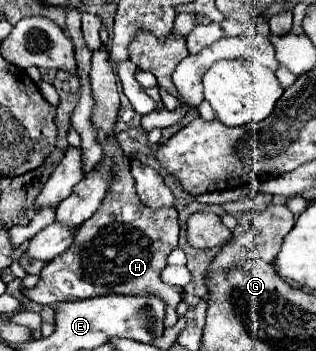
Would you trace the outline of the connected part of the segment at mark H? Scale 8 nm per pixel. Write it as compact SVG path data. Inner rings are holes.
M101 49L95 51L91 61L93 61L91 87L97 101L93 111L93 123L99 129L99 139L103 145L103 161L112 168L113 187L109 189L97 213L81 225L81 229L75 235L75 243L65 253L49 261L49 265L41 271L41 281L33 289L27 289L25 295L37 303L61 303L61 301L91 299L109 293L115 295L151 293L167 301L165 321L177 321L177 305L181 301L183 289L167 285L161 279L161 271L167 265L167 257L179 243L177 211L173 207L153 211L139 201L129 161L123 155L119 143L113 137L109 137L119 111L117 77L107 61L105 51Z

